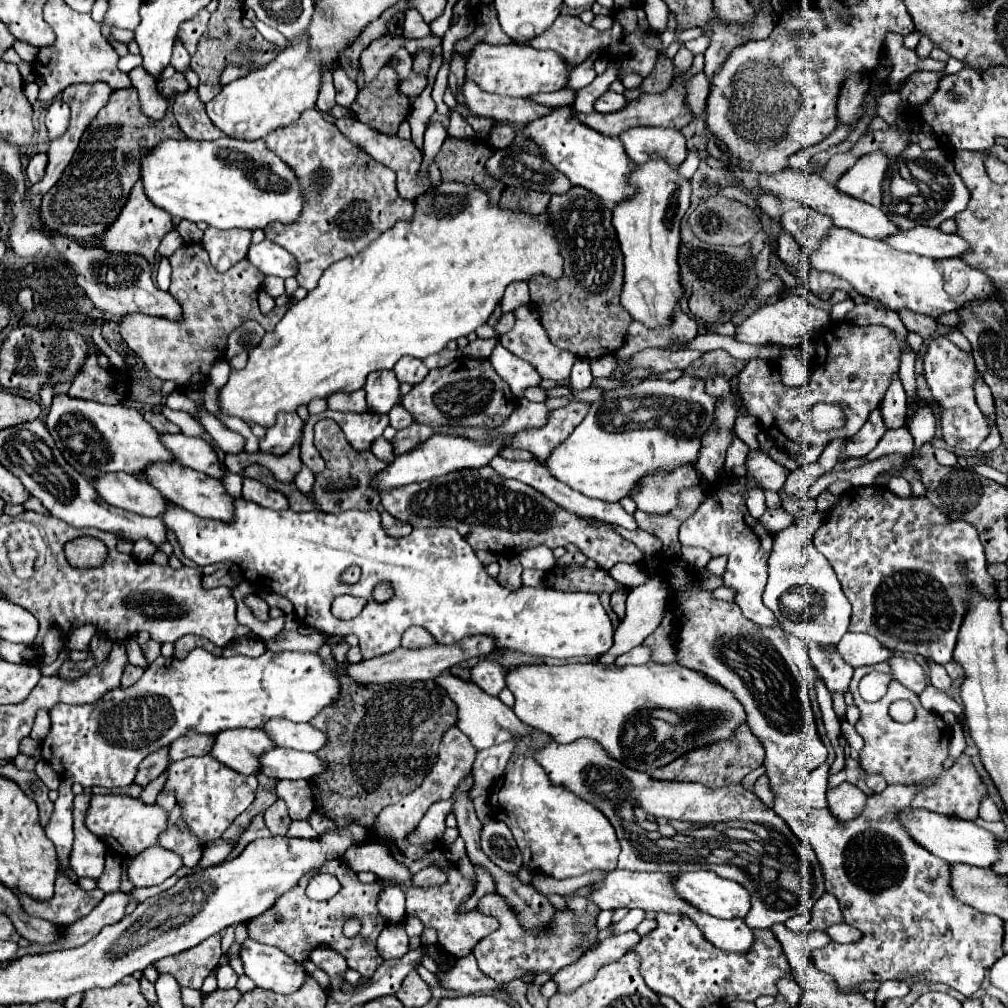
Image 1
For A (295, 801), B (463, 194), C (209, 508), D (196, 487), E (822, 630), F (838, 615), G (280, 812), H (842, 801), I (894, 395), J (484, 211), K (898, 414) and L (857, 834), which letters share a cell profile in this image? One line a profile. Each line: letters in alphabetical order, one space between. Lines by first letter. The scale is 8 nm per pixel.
A
B J
C D
E F
G
H
I K
L

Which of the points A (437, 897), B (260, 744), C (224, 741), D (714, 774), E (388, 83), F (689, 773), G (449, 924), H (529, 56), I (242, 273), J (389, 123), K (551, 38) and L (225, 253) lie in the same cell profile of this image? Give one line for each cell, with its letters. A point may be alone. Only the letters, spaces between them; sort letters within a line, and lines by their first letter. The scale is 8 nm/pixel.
A G
B C
D F
E J
H
I
K
L

